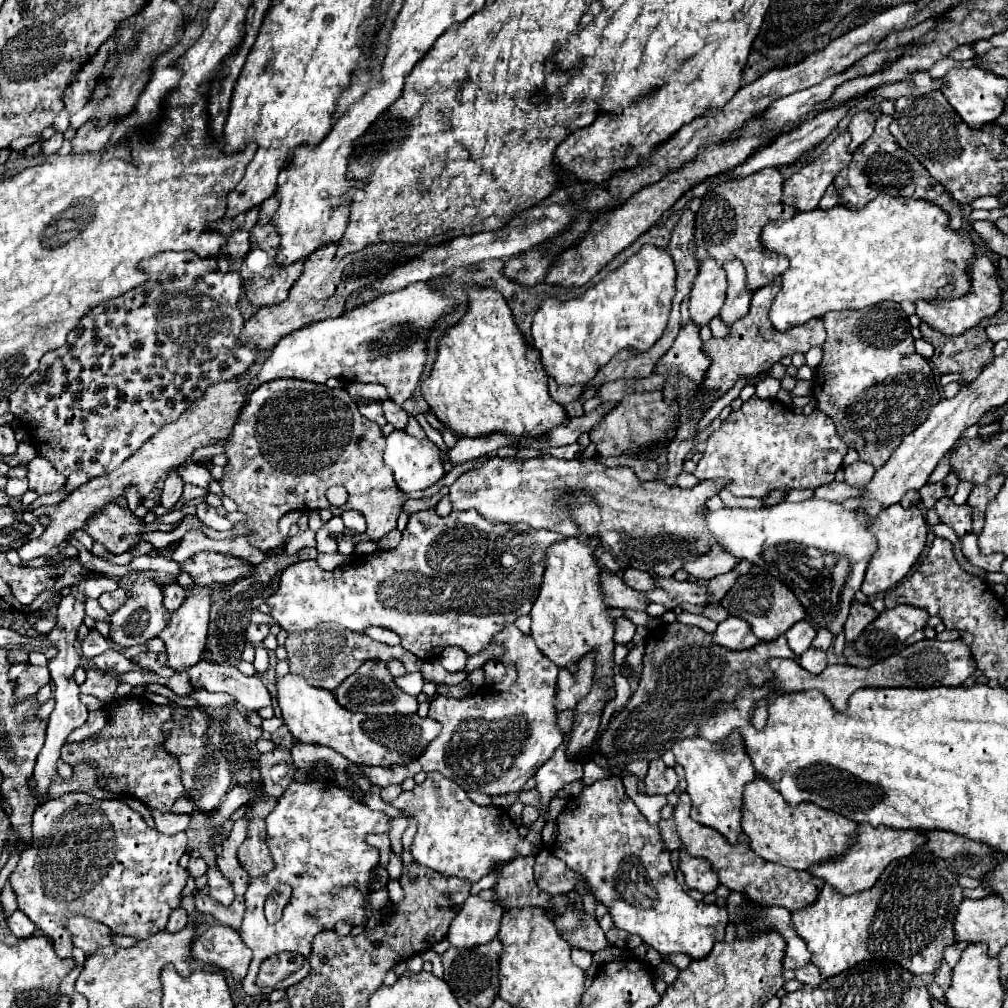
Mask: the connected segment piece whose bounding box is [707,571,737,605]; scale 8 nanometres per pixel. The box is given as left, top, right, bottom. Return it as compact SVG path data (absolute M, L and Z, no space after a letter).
M729 571L725 575L717 575L713 579L707 581L707 595L709 595L709 605L721 601L721 597L731 589L733 581L737 579L737 573L735 571Z

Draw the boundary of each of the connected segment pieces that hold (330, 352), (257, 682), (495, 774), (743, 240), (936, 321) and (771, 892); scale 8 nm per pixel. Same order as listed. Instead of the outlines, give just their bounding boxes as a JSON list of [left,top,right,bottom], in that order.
[[251,281,455,405],[185,661,271,711],[347,623,563,795],[695,167,799,291],[917,255,1001,335],[673,791,823,911]]

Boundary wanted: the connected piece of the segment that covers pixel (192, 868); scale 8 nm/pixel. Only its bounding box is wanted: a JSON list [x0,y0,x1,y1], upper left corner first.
[187,857,207,877]

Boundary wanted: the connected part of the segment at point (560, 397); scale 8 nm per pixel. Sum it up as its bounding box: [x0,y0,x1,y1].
[549,379,585,405]

